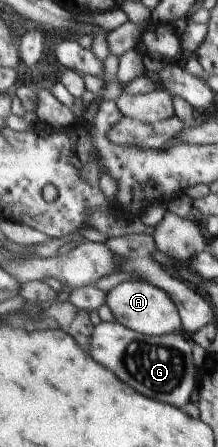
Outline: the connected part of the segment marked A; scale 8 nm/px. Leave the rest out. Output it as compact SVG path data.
M125 281L107 292L106 302L112 310L114 319L132 330L145 335L164 335L171 332L179 332L182 328L178 308L170 296L160 288L146 281Z

